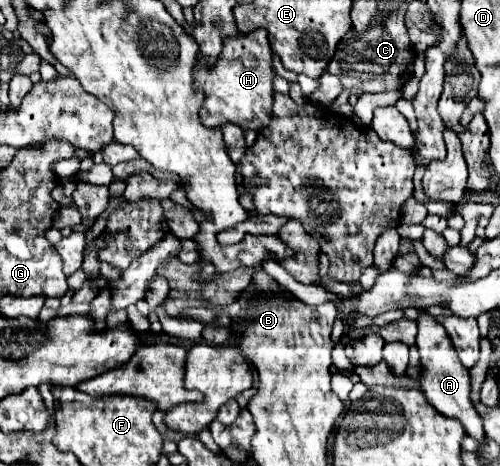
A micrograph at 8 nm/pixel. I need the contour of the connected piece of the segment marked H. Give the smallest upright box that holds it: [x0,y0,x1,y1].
[194,29,272,131]

